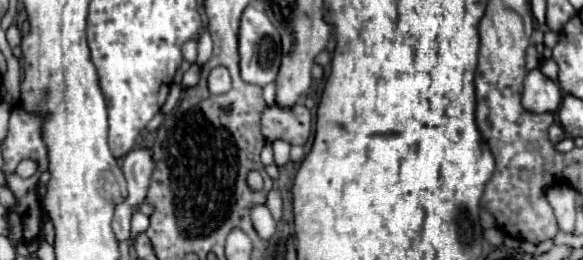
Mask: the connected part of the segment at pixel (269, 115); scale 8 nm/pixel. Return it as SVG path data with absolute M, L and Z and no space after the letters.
M298 103L292 109L280 109L278 105L266 107L262 113L262 135L268 141L284 139L290 145L304 145L310 137L312 115Z

